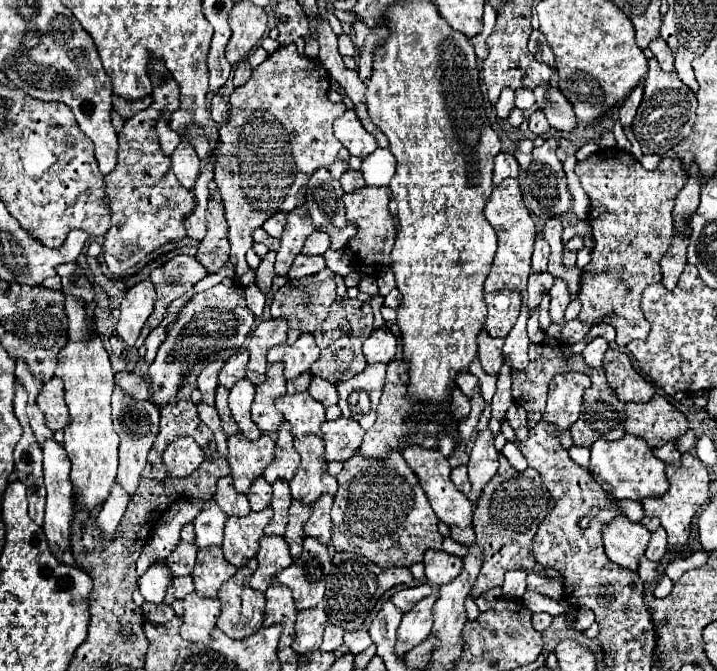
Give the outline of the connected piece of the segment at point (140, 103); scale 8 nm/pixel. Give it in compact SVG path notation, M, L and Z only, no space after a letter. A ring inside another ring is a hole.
M114 95L114 97L112 97L112 103L114 103L114 111L116 111L118 115L122 115L124 119L130 119L130 117L134 117L136 113L144 111L146 107L150 107L150 103L152 103L152 97L148 95L148 97L144 97L144 99L128 101L128 99L124 99L124 97L118 97L118 95Z

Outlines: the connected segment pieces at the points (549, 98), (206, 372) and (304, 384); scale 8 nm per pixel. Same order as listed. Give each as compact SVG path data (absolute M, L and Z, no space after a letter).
M552 87L546 95L546 107L544 115L552 129L558 131L572 131L576 127L576 115L570 105L570 101L560 93L560 89Z
M212 361L198 375L198 389L202 391L202 401L206 401L208 405L214 405L214 393L216 393L216 387L218 387L220 367L222 367L220 361Z
M302 373L298 379L290 379L288 381L288 393L294 395L294 393L300 393L300 391L308 391L310 379L312 379L310 373Z

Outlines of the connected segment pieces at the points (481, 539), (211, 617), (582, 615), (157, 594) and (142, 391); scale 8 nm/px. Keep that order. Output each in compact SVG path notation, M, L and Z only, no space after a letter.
M500 455L500 469L496 477L484 487L478 505L474 509L474 531L476 531L476 543L484 549L484 563L478 573L478 579L472 587L472 595L478 597L480 593L492 589L492 587L502 587L504 573L510 569L526 569L532 571L536 565L534 555L532 555L532 537L536 535L540 523L546 519L550 513L548 509L550 493L544 487L540 475L534 471L534 475L526 477L524 473L518 473L504 455Z
M190 593L184 599L184 615L180 633L182 637L196 641L210 641L210 631L216 627L216 619L220 613L220 601L216 597L202 597L198 593Z
M580 609L578 611L578 619L576 619L576 631L586 631L590 625L594 623L594 615L588 609Z
M152 563L150 569L142 575L138 587L140 587L140 593L144 595L146 601L150 603L162 603L164 601L164 595L166 595L166 589L170 585L170 569L166 569L166 565L162 563Z
M122 371L122 373L116 373L116 383L132 397L136 399L148 399L150 395L150 387L148 387L148 381L136 373L128 373L128 371Z

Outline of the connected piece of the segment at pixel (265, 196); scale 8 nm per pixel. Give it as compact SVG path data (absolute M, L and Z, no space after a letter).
M292 43L292 45L286 45L286 47L278 47L272 55L268 55L268 59L252 71L252 77L246 81L246 85L234 89L234 93L230 95L230 119L220 127L220 133L218 133L218 139L220 139L222 145L220 145L220 149L218 149L218 161L216 161L216 167L214 167L214 181L216 181L218 189L220 189L220 195L222 195L222 201L224 201L224 211L226 211L226 221L228 221L228 227L230 227L230 231L228 231L228 239L230 239L230 247L232 247L232 249L230 249L230 261L232 261L232 267L234 267L234 271L236 271L234 287L236 287L238 291L244 291L244 285L242 285L240 277L248 271L248 263L246 263L244 255L246 255L246 251L252 247L252 231L254 231L256 227L262 227L262 223L264 223L268 217L272 217L274 213L280 213L280 211L288 213L288 211L296 209L298 205L302 205L302 203L306 201L304 197L306 197L306 185L308 185L310 173L314 173L314 169L318 169L318 167L330 167L330 165L334 163L336 155L338 155L338 149L342 147L342 143L340 143L340 141L334 137L334 133L332 133L332 123L334 123L336 117L340 117L340 115L346 111L346 107L344 107L344 103L332 103L332 101L326 97L328 89L330 89L330 75L328 75L326 69L320 65L320 61L302 57L302 55L296 51L296 45Z

